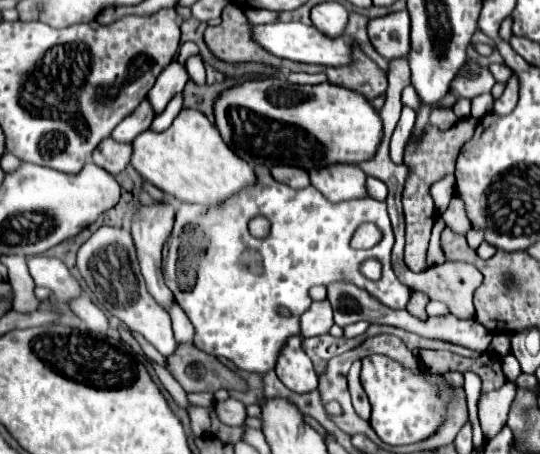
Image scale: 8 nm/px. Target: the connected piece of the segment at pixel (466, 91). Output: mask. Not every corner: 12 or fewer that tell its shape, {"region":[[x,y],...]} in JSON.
{"region":[[488,67],[478,75],[458,73],[450,91],[456,97],[474,99],[490,93],[496,79]]}

